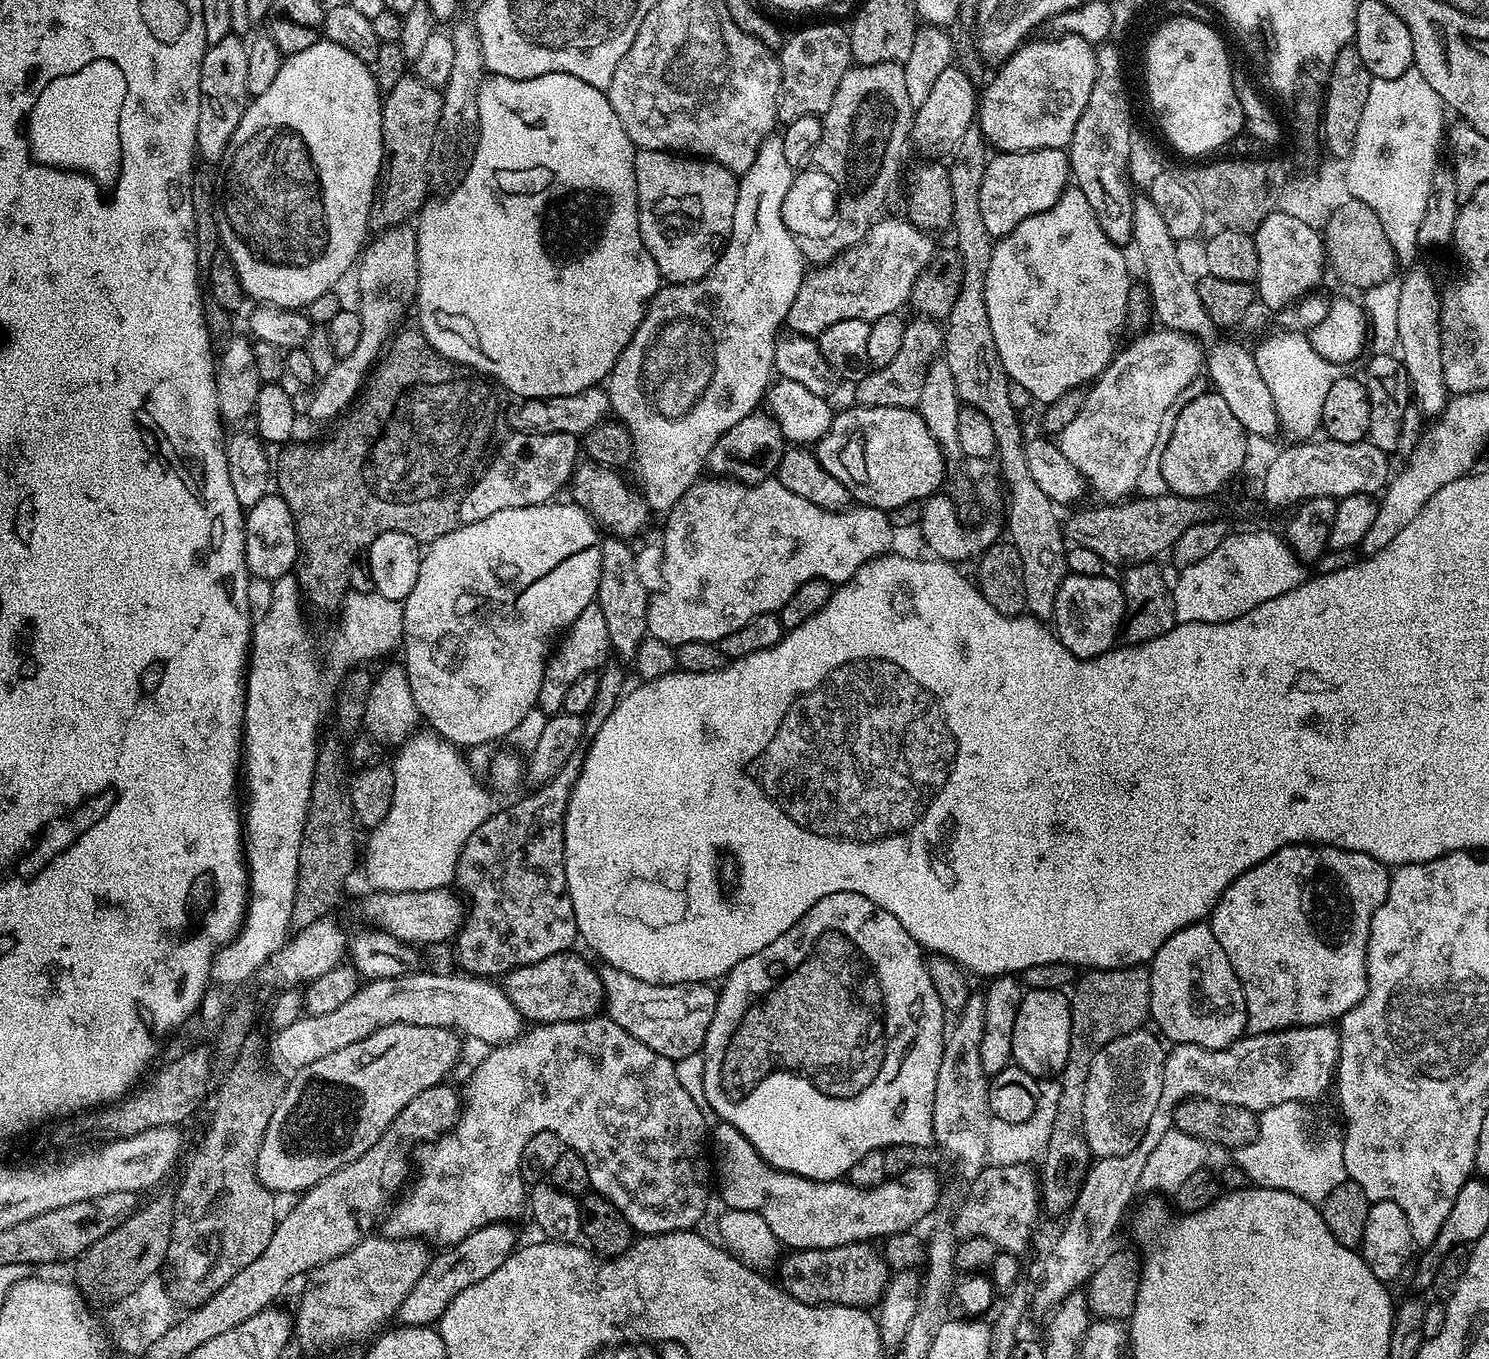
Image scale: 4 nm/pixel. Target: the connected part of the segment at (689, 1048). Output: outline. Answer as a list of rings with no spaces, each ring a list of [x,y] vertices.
[[[607,966],[601,967],[599,974],[604,987],[608,1019],[618,1022],[618,1026],[622,1026],[622,1030],[626,1034],[630,1034],[633,1040],[646,1042],[646,1046],[650,1046],[650,1050],[655,1050],[656,1053],[670,1058],[673,1062],[703,1049],[704,1039],[710,1030],[710,1022],[714,1022],[714,1010],[718,995],[717,989],[711,983],[651,984],[642,982],[642,978],[634,978],[634,974],[626,974],[626,970]]]

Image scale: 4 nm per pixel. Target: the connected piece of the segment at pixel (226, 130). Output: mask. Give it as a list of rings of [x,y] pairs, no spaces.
[[[233,34],[222,38],[222,42],[214,42],[204,50],[202,70],[200,71],[200,109],[198,110],[198,134],[196,150],[201,161],[209,160],[212,166],[219,165],[226,154],[226,146],[230,146],[230,138],[234,138],[234,130],[238,130],[238,122],[242,122],[242,114],[247,110],[250,97],[246,90],[246,73],[248,57],[247,43]]]

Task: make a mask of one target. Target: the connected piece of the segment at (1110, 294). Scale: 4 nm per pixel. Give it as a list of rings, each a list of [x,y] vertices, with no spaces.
[[[1074,186],[1065,188],[1058,200],[1048,210],[1042,210],[1042,214],[1034,214],[1030,218],[1018,222],[1018,226],[1014,226],[1014,230],[1010,230],[1010,234],[999,237],[993,243],[989,269],[986,270],[985,276],[985,304],[990,329],[993,331],[994,345],[997,347],[998,358],[1001,360],[1001,366],[1009,381],[1018,383],[1027,389],[1037,405],[1050,404],[1056,398],[1061,398],[1062,394],[1066,394],[1067,391],[1074,391],[1095,381],[1106,370],[1112,357],[1121,347],[1120,335],[1123,334],[1124,328],[1126,329],[1128,317],[1128,295],[1134,287],[1134,281],[1128,277],[1128,260],[1124,257],[1124,252],[1125,249],[1121,245],[1110,242],[1110,238],[1106,238],[1102,226],[1098,226],[1098,218],[1094,218],[1094,210],[1090,210],[1090,202],[1086,202],[1086,194],[1082,194],[1082,190],[1078,190]]]

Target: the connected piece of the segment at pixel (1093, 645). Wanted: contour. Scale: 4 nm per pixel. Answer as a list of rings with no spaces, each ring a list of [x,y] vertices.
[[[1068,574],[1058,586],[1058,594],[1054,594],[1054,614],[1051,623],[1054,625],[1056,637],[1080,660],[1093,660],[1104,652],[1111,652],[1122,632],[1124,623],[1124,589],[1110,578],[1111,575],[1087,576],[1086,574]]]

